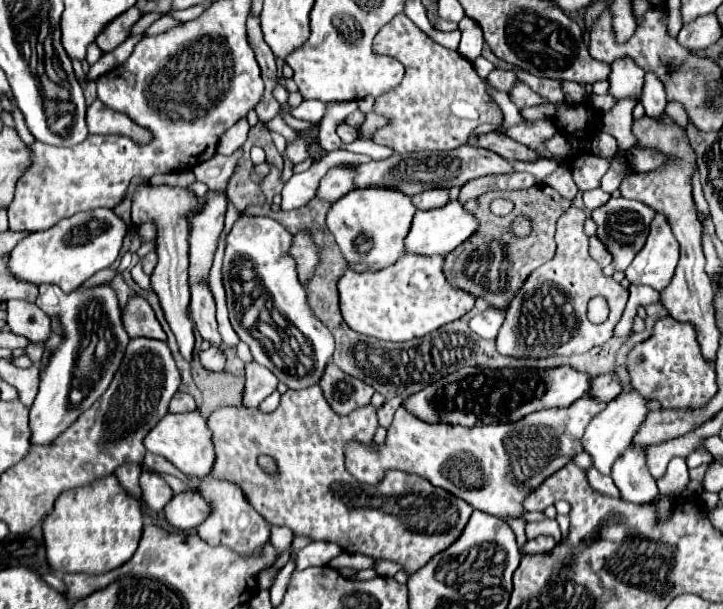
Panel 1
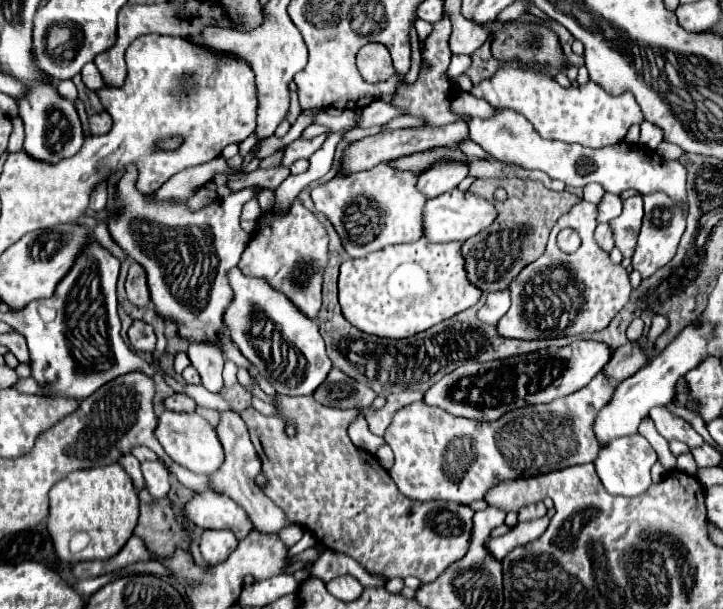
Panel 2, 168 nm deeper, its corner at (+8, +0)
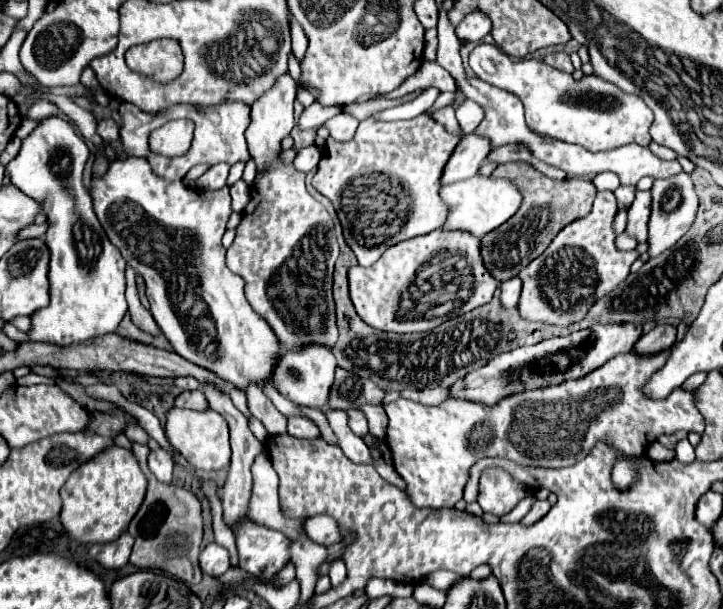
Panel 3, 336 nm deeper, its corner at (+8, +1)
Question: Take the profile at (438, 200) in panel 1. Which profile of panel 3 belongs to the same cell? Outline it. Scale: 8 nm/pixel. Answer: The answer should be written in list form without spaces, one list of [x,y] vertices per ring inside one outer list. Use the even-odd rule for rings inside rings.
[[[482,134],[464,136],[446,164],[446,170],[442,174],[442,184],[452,184],[474,176],[480,170],[482,162],[488,158],[490,150],[492,146],[486,136]]]

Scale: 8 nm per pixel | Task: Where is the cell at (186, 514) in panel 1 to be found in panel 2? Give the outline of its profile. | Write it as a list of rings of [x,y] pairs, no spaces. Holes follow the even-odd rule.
[[[204,491],[192,497],[184,507],[184,517],[202,529],[230,529],[238,539],[244,539],[252,529],[252,521],[246,511],[238,507],[230,497]]]

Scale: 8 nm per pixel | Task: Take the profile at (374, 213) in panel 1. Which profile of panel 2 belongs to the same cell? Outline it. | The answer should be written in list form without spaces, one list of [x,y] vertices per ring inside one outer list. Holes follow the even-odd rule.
[[[380,163],[370,171],[336,177],[312,189],[312,201],[334,225],[346,253],[350,257],[366,257],[382,247],[414,243],[422,237],[422,207],[426,197],[416,189],[416,181],[416,175],[400,173]]]

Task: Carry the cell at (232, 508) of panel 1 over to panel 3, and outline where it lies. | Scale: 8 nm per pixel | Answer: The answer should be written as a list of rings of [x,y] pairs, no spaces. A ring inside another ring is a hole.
[[[216,542],[208,544],[200,554],[200,568],[202,568],[202,572],[206,572],[212,578],[220,578],[230,568],[228,550],[218,546]]]

